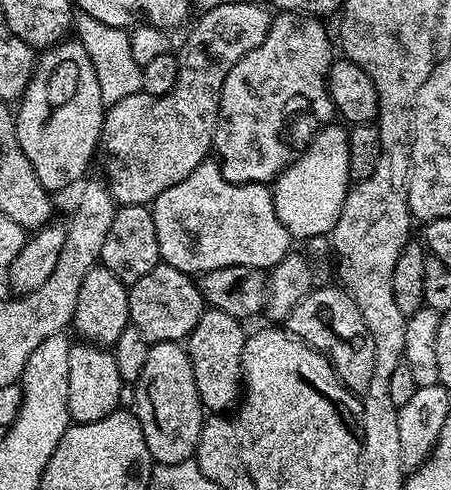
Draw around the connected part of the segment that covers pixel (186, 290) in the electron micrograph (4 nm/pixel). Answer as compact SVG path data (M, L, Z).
M166 264L155 266L149 274L141 276L141 280L130 283L127 298L129 324L141 332L148 344L182 343L193 332L205 309L198 285L188 275Z

